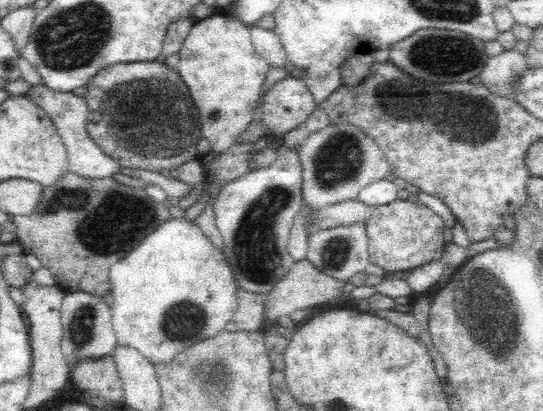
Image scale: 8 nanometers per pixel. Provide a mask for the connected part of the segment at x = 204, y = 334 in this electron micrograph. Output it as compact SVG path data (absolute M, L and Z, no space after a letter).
M171 218L155 228L142 244L111 266L110 282L113 297L110 309L116 342L139 350L153 365L171 362L183 348L189 348L197 340L201 342L217 336L232 320L238 307L240 287L223 252L213 246L194 222L184 219Z

